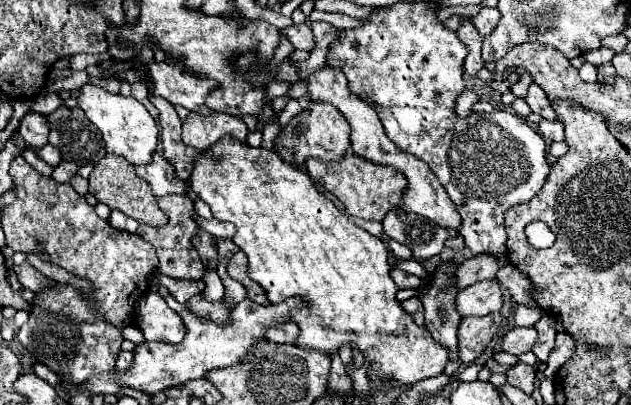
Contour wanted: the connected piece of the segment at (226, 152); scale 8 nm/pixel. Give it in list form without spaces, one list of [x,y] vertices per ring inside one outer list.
[[[225,134],[221,140],[217,140],[209,150],[203,150],[195,160],[193,160],[193,170],[191,170],[191,176],[189,176],[189,188],[203,200],[211,206],[211,212],[217,220],[223,220],[223,222],[233,222],[235,228],[237,228],[237,234],[233,238],[233,242],[247,254],[249,258],[249,278],[253,278],[255,282],[259,282],[265,292],[267,292],[267,298],[269,302],[277,304],[277,302],[283,302],[287,296],[301,296],[309,308],[303,308],[299,312],[293,312],[291,314],[291,320],[299,324],[299,338],[297,338],[297,346],[301,348],[317,348],[325,354],[331,354],[335,352],[341,344],[355,344],[359,346],[359,350],[363,352],[365,358],[369,358],[371,362],[371,372],[375,376],[381,376],[381,378],[395,378],[399,380],[401,384],[413,384],[413,382],[419,382],[419,380],[425,380],[425,378],[431,378],[431,376],[439,376],[443,374],[445,366],[449,364],[449,348],[445,348],[443,344],[435,342],[433,336],[429,334],[427,328],[421,328],[415,324],[413,316],[409,316],[401,304],[395,300],[395,294],[397,294],[397,286],[391,282],[391,264],[389,264],[389,250],[387,246],[381,242],[381,238],[369,234],[367,230],[363,230],[359,224],[355,224],[347,214],[343,214],[323,192],[319,192],[319,188],[315,186],[315,182],[311,180],[309,174],[297,170],[295,166],[291,164],[285,164],[277,152],[273,150],[267,150],[263,146],[259,148],[253,148],[253,146],[247,146],[247,142],[239,142],[237,138],[229,138],[229,134]]]

